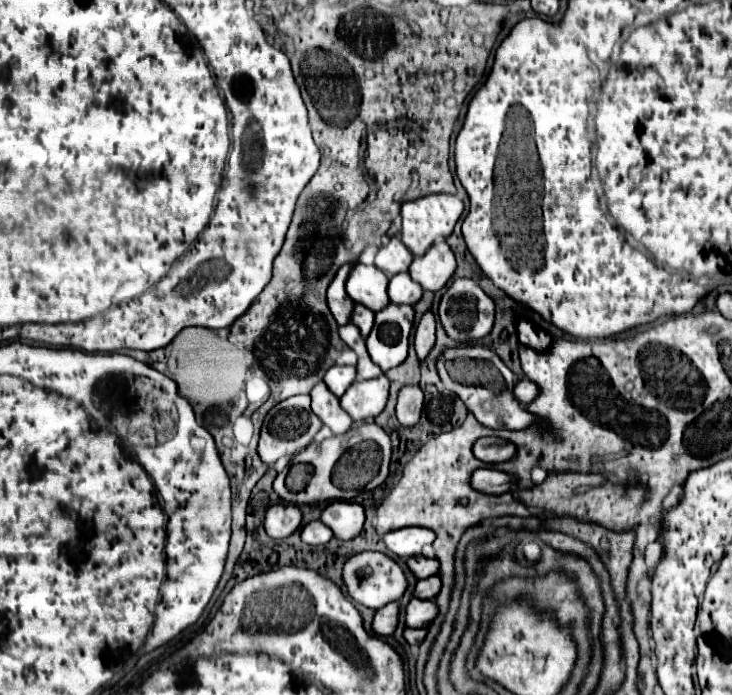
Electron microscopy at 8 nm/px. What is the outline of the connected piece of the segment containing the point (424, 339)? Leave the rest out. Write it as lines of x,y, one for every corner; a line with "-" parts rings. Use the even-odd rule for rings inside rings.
428,309
422,315
422,319
420,319
418,327
416,327
416,339
414,339
414,347
416,347
416,353
418,353
420,361
428,355
428,351
434,345
434,339
436,339
434,331
436,331
436,319
434,319
432,309

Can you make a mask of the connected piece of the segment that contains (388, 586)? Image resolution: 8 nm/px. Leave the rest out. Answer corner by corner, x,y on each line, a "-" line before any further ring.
364,551
358,555
352,555
342,569
342,581
346,585
346,593
352,601
366,605
370,609
382,609
384,605
398,601
406,589
406,577
402,567
392,561
384,553
374,553
374,551

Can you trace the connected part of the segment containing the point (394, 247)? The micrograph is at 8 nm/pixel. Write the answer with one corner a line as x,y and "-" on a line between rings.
390,237
390,241
378,249
374,259
374,265
380,271
384,271
388,277
400,271
408,271
410,263
412,263
412,255
398,237

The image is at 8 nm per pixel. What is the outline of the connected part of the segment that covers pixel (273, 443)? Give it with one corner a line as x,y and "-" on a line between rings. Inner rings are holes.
296,395
296,397
290,397
286,401
278,403
276,407
272,407
268,411
268,415
262,423
260,441
258,441
258,455
260,455
262,463
274,465
280,457
294,455
296,451
304,449
306,445
310,445
310,441
320,431
320,427
322,427
322,421
312,413
308,395

